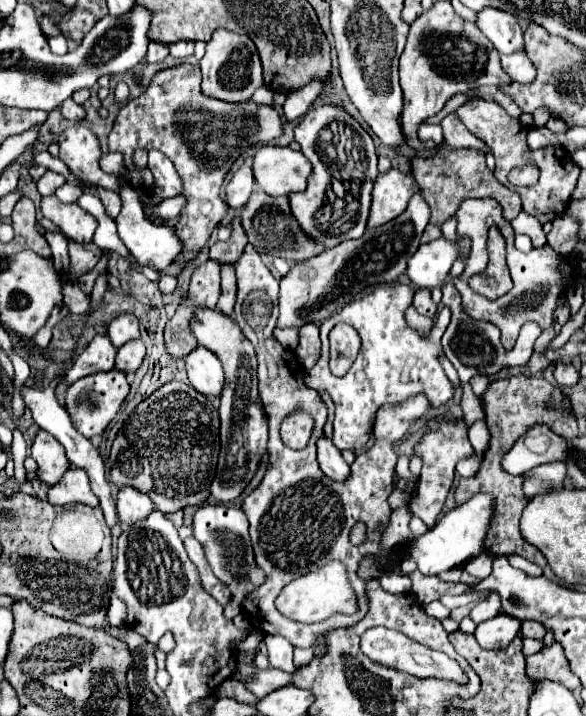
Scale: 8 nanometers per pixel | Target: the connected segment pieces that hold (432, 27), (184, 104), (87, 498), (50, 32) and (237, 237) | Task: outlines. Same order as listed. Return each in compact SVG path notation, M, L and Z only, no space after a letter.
M435 2L431 10L423 12L409 30L405 50L399 62L401 88L403 88L403 134L407 134L405 146L413 152L433 150L437 144L427 140L419 140L419 126L435 116L445 102L459 94L469 92L479 86L507 86L511 78L505 74L499 62L499 52L493 44L479 32L479 28L467 20L463 20L451 6L451 2Z
M181 64L157 72L149 88L119 110L109 134L109 150L121 152L127 168L133 166L135 148L157 148L175 164L175 170L183 180L183 196L187 198L187 206L175 224L185 250L177 256L175 264L189 264L227 214L219 190L231 164L251 144L269 142L281 134L279 114L271 106L257 106L251 100L243 104L213 100L201 92L199 66Z
M71 466L65 476L49 488L49 502L57 506L67 506L67 504L87 504L87 506L97 506L99 500L91 492L89 486L89 476L83 472L83 468Z
M43 14L43 16L39 18L39 24L41 24L43 34L45 34L47 38L53 38L53 36L61 36L61 34L63 34L63 32L59 32L59 24L55 24L47 14Z
M235 218L231 226L231 238L227 242L217 242L211 246L211 260L217 260L221 266L235 264L243 254L245 246L247 246L245 230L241 228L241 220Z

